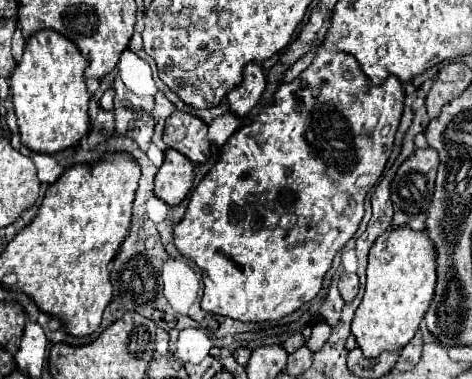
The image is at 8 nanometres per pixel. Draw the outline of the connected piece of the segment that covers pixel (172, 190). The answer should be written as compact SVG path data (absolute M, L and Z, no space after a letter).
M167 150L165 162L155 176L155 196L163 200L167 206L181 204L187 198L189 190L193 188L193 170L195 164L187 162L183 154L179 154L177 150Z

